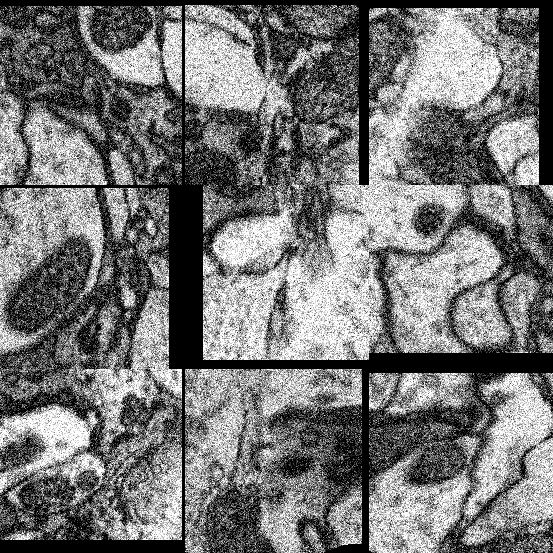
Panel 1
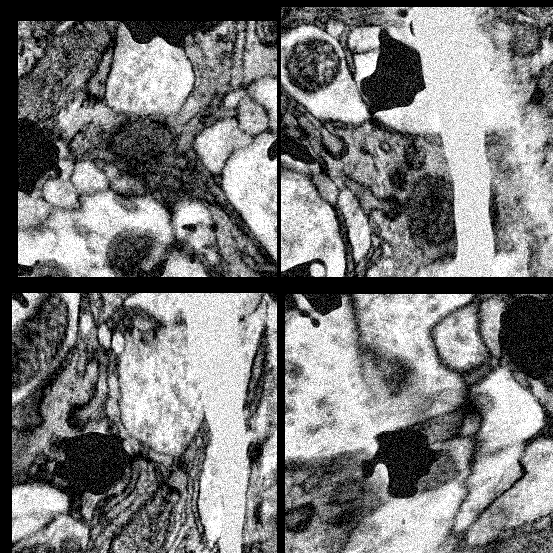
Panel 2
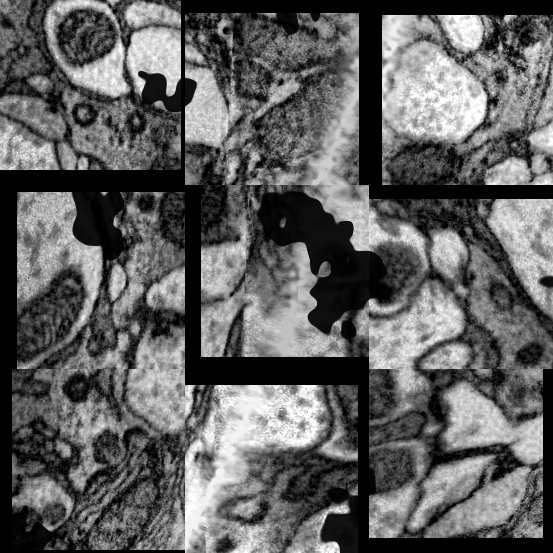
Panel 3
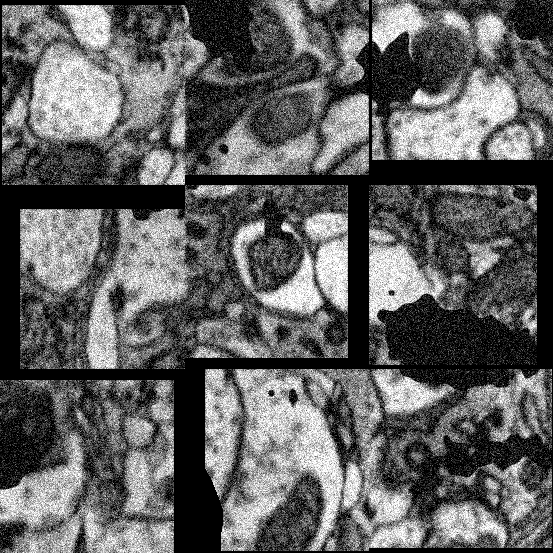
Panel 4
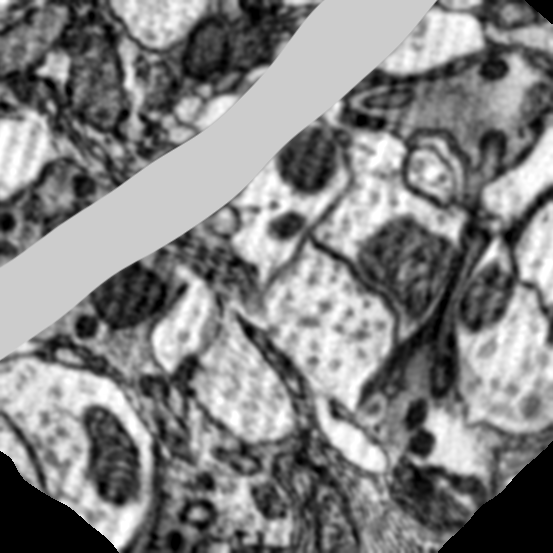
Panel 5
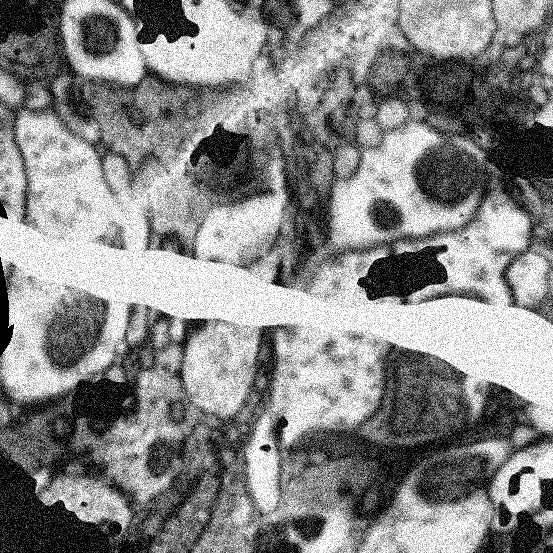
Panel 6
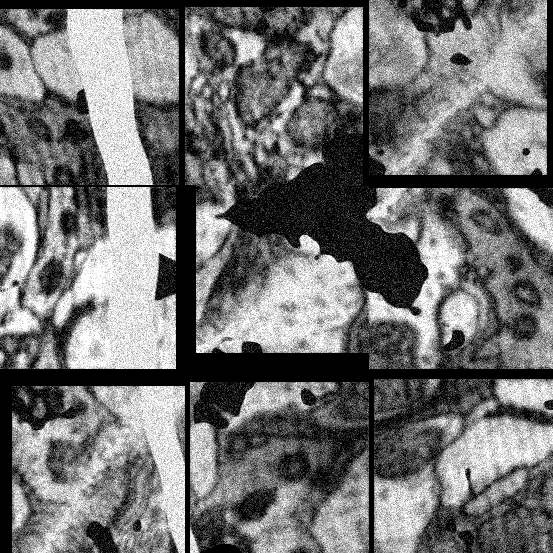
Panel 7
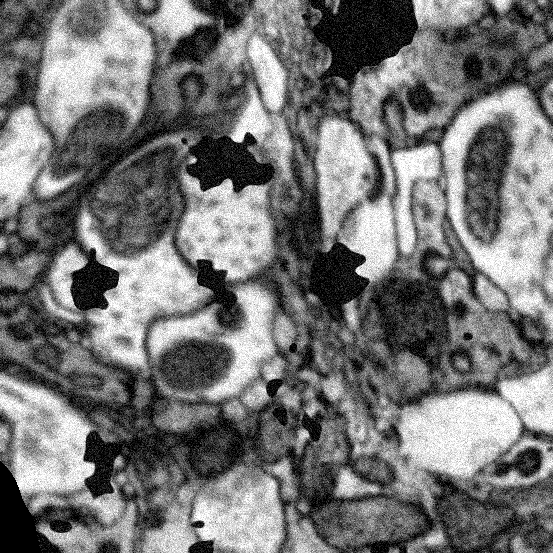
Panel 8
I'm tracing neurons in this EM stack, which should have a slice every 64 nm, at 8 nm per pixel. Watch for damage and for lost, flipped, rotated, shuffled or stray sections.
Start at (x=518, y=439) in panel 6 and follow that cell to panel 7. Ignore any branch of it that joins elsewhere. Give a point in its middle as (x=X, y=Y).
(x=488, y=406)

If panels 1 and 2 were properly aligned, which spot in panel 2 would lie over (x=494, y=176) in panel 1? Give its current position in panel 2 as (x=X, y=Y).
(x=204, y=179)

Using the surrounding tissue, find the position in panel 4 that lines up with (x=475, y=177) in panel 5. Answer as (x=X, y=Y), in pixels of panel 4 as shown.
(x=359, y=17)

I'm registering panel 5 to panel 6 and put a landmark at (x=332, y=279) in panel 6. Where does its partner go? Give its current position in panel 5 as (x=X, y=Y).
(x=287, y=292)

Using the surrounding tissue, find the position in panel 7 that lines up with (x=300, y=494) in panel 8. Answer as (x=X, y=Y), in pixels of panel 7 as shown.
(x=305, y=56)

